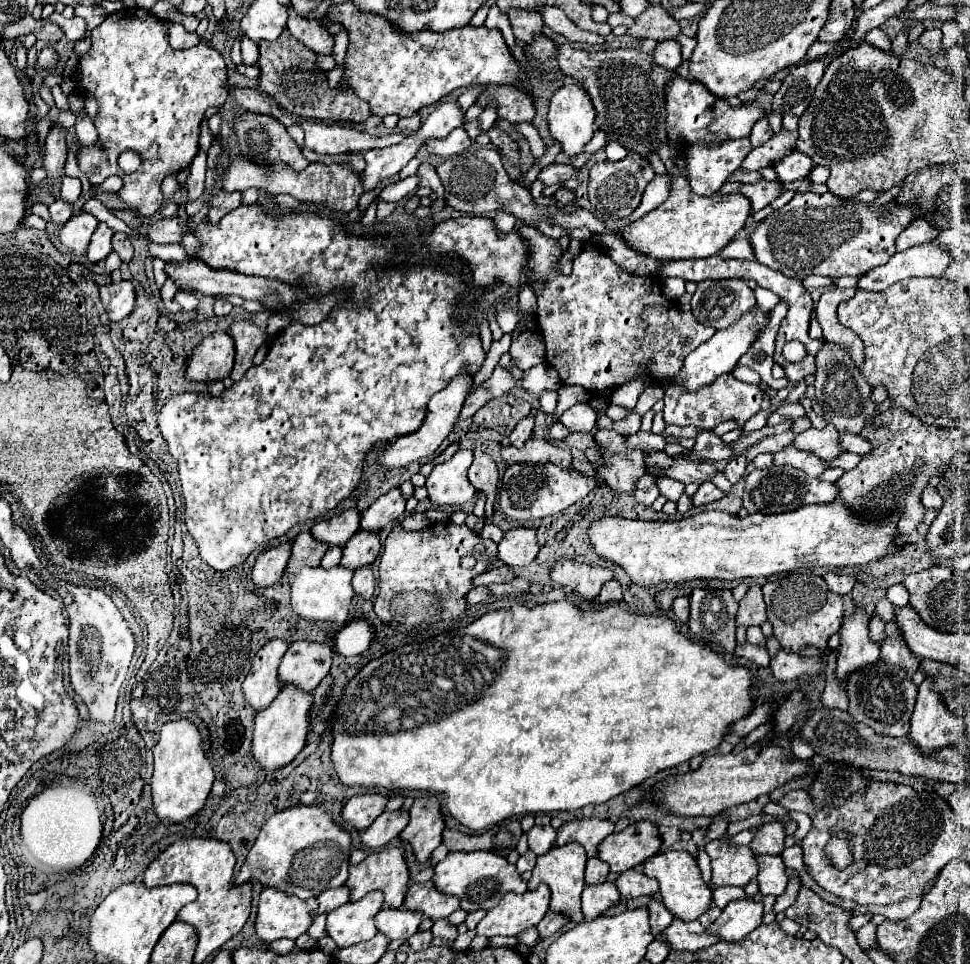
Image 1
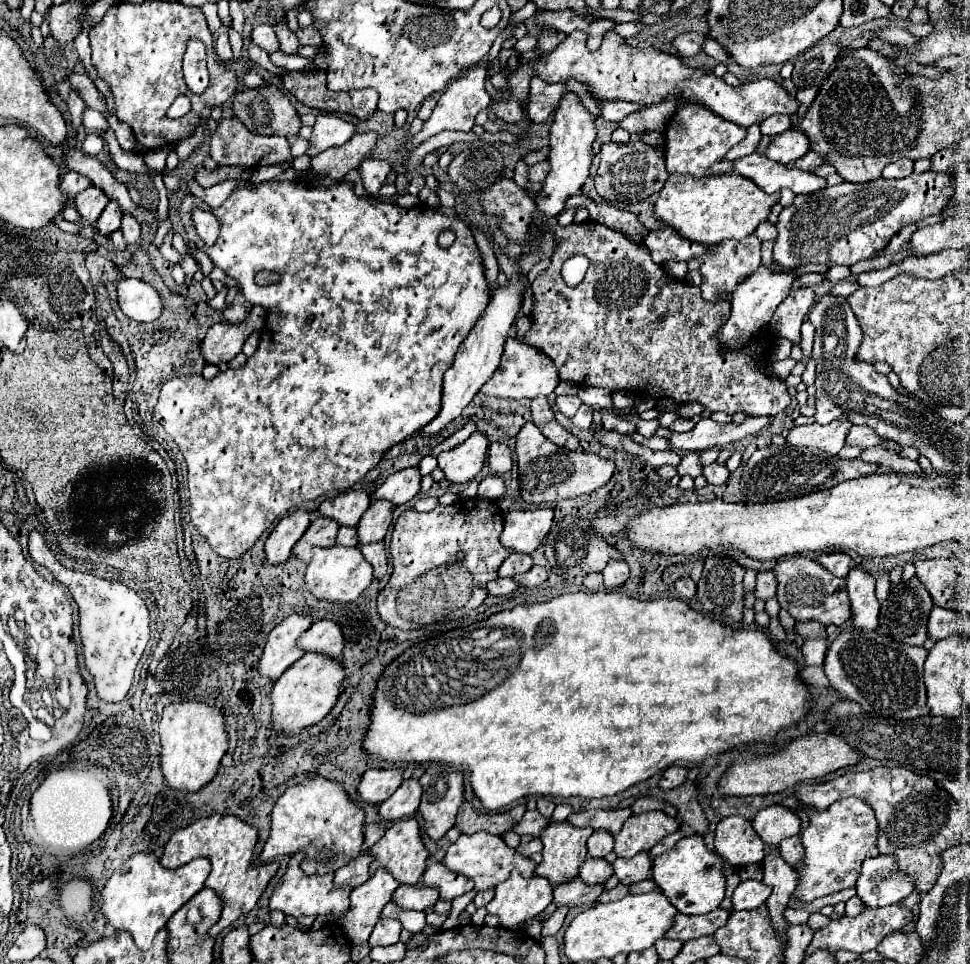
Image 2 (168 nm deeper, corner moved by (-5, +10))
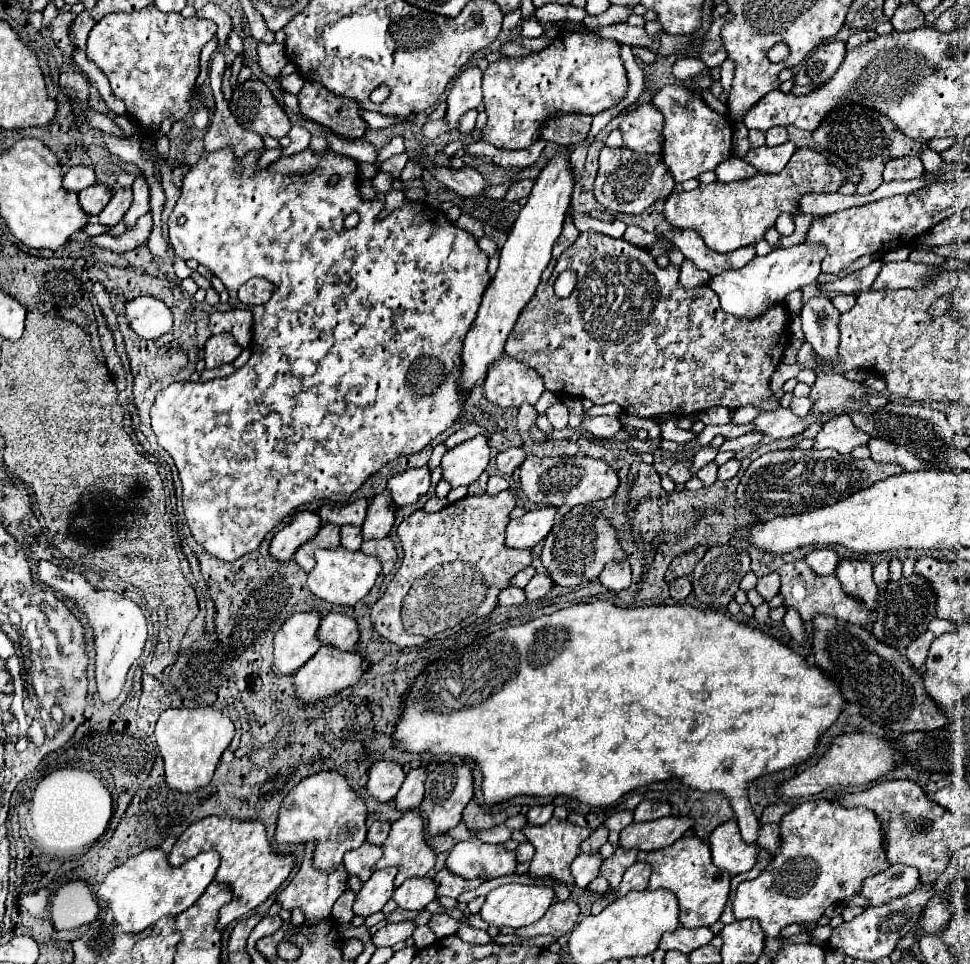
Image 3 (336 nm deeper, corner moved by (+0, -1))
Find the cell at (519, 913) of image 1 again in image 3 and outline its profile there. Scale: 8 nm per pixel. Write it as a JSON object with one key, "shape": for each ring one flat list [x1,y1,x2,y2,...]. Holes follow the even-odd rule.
{"shape":[[505,884,491,890,481,908,481,918,497,928,521,928,543,918,555,892,551,886]]}

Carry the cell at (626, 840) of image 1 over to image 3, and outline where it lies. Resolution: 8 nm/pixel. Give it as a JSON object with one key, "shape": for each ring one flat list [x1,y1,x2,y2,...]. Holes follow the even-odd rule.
{"shape":[[663,816,651,822,631,822,621,832,619,846,637,848,643,852,671,846,693,826,691,818,685,816]]}

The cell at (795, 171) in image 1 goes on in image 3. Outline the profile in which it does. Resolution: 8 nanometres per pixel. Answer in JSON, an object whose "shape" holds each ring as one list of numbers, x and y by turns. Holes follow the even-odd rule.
{"shape":[[785,142,781,146,775,146,775,148,769,148,769,146,761,146,761,148,749,148,749,152,745,154,745,162,751,164,757,172,763,172,763,174,775,174,775,172,781,172,789,158,793,156,795,152,795,144,793,142]]}

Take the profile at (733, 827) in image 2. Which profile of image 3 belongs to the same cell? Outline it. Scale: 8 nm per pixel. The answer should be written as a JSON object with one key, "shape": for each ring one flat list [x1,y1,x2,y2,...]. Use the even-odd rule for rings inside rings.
{"shape":[[731,818,725,824,717,826,709,836,713,864,727,870,729,874,741,874,755,866,757,850,755,844,747,844,741,838,737,820]]}

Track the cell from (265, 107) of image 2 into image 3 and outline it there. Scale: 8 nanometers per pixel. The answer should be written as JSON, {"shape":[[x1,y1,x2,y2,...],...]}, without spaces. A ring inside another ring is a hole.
{"shape":[[251,78,239,84,233,90,233,100,229,106,243,128,255,130,261,136,269,134,279,140,291,128,287,114,261,80]]}

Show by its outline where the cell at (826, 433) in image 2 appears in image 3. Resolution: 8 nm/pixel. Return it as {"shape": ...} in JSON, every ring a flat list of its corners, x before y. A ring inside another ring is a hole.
{"shape":[[837,416,823,424,823,430,815,438,815,448,831,448,837,450,839,454,849,454,853,448,867,444,871,436,863,430,859,430,849,416]]}

